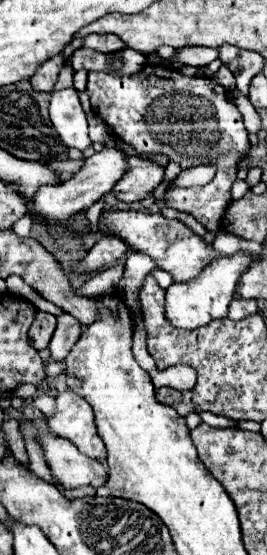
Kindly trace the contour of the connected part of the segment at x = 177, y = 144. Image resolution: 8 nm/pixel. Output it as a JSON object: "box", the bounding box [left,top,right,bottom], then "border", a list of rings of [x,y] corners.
{"box":[86,64,250,232],"border":[[[146,64],[138,74],[128,78],[116,78],[106,72],[90,72],[86,94],[90,96],[92,110],[138,154],[164,154],[180,168],[200,164],[212,164],[216,168],[216,176],[206,186],[168,188],[166,192],[168,206],[192,214],[206,230],[216,232],[224,210],[232,202],[230,186],[236,180],[238,166],[250,152],[242,114],[230,100],[228,90],[214,78],[184,76],[172,66]]]}

